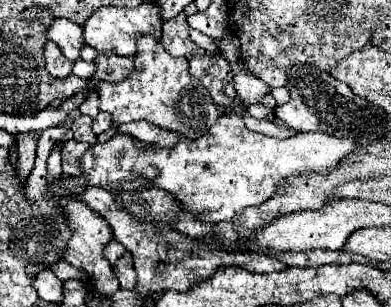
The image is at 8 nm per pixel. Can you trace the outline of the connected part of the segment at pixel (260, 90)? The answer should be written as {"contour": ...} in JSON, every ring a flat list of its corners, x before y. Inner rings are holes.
{"contour":[[239,61,241,67,245,69,245,73,235,75,235,91,237,91,237,99,241,101,241,107,247,109,249,105,257,105,265,95,271,93,271,87,267,83,263,83,261,79,257,79,253,73,247,71,245,63]]}

